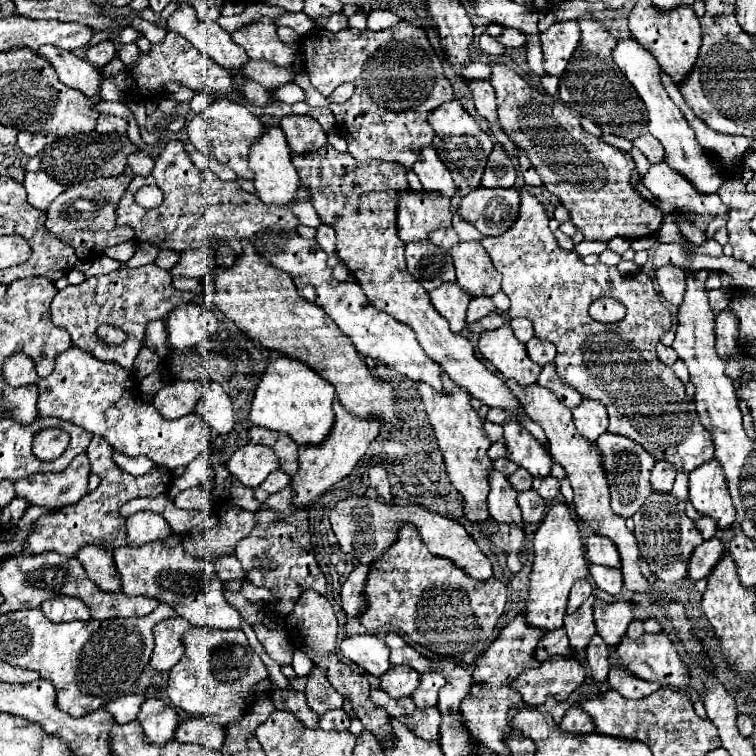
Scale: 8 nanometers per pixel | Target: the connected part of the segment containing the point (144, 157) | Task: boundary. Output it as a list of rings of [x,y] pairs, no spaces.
[[[141,151],[139,155],[135,153],[135,155],[131,155],[129,157],[131,161],[129,161],[129,169],[135,173],[135,175],[147,175],[147,173],[151,173],[153,171],[153,159],[145,153],[145,151]]]

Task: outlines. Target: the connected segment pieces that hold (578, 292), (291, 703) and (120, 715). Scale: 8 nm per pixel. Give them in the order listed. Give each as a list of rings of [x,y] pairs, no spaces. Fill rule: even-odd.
[[[521,189],[521,211],[515,225],[501,237],[483,237],[481,245],[489,253],[495,269],[503,275],[503,293],[511,301],[509,317],[525,317],[535,325],[535,335],[555,343],[557,375],[571,387],[575,387],[583,397],[597,399],[607,407],[609,413],[609,433],[629,437],[639,443],[655,461],[669,461],[677,471],[691,473],[699,465],[713,459],[713,443],[707,429],[699,423],[695,415],[693,397],[685,395],[685,385],[677,379],[671,367],[659,361],[655,347],[659,337],[671,329],[671,311],[655,291],[653,281],[645,273],[621,275],[617,267],[593,265],[587,267],[575,251],[563,251],[551,229],[545,207],[525,189]],[[597,297],[613,297],[627,307],[627,315],[619,323],[597,323],[589,317],[587,309]]]
[[[289,691],[285,697],[287,697],[287,701],[283,703],[283,709],[285,709],[285,711],[291,711],[305,727],[317,729],[319,715],[315,715],[315,711],[311,711],[311,709],[307,707],[305,695],[299,693],[299,691]]]
[[[123,695],[115,701],[111,701],[105,709],[111,713],[111,717],[117,723],[131,723],[137,717],[143,701],[145,701],[145,695]]]

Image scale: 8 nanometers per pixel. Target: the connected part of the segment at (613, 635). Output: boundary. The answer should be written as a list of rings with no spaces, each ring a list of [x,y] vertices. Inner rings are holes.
[[[597,599],[593,603],[593,619],[597,633],[603,637],[607,645],[617,645],[633,621],[633,605],[625,601],[615,601],[615,603],[605,603]]]

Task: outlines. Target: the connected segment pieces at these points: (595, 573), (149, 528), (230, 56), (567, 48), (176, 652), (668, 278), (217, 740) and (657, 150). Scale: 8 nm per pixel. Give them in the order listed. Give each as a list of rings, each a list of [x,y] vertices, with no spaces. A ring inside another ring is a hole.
[[[591,565],[589,567],[591,579],[595,581],[595,585],[611,595],[619,595],[623,589],[623,577],[619,569],[611,569],[611,567],[603,567],[603,565]]]
[[[139,511],[127,519],[129,545],[143,545],[149,541],[161,541],[171,535],[171,527],[165,519],[151,511]]]
[[[187,3],[179,5],[179,9],[167,19],[167,25],[169,31],[183,35],[227,69],[241,69],[249,61],[243,47],[239,47],[225,29],[221,29],[217,23],[201,21],[195,9]]]
[[[577,20],[553,23],[547,31],[541,33],[541,49],[543,49],[543,67],[547,75],[561,75],[577,49],[581,31]]]
[[[171,617],[155,625],[155,651],[151,657],[151,667],[157,671],[169,671],[173,665],[179,663],[185,649],[181,643],[183,631],[191,625],[181,617]]]
[[[663,265],[659,269],[655,269],[655,279],[659,283],[659,289],[663,293],[663,297],[679,307],[679,303],[683,301],[685,295],[685,273],[681,267],[675,265]]]
[[[191,717],[179,723],[175,739],[179,743],[199,743],[203,747],[221,749],[225,741],[225,727],[219,727],[219,723],[211,723],[211,719]]]
[[[647,133],[632,141],[633,145],[638,148],[651,164],[660,163],[663,161],[664,149],[659,141],[655,141],[655,137]]]

